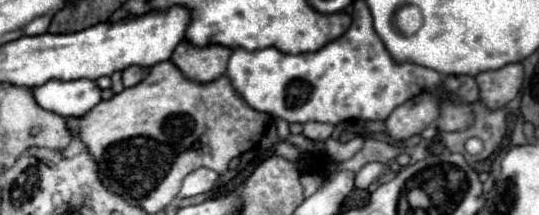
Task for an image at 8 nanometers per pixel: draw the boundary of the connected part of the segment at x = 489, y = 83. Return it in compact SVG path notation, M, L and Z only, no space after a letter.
M511 63L495 71L485 71L475 77L481 103L487 109L501 109L517 97L523 83L523 65Z

